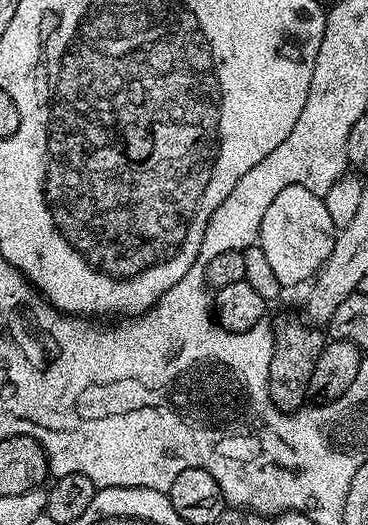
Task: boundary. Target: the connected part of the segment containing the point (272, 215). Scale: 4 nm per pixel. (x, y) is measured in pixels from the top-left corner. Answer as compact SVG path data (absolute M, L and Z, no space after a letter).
M296 184L287 186L287 190L279 190L279 194L275 194L275 202L267 206L267 214L263 214L261 223L259 247L263 254L267 254L271 271L282 286L308 285L327 262L338 231L331 222L331 214L327 214L324 199L316 196L310 188Z

